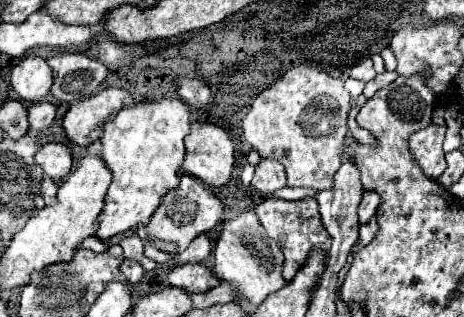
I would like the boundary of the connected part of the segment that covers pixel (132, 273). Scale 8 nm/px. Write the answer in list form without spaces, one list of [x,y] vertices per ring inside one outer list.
[[[124,259],[120,268],[122,268],[120,272],[122,272],[122,274],[126,274],[126,280],[128,280],[130,284],[136,284],[136,282],[140,282],[145,274],[142,266],[133,260]]]

